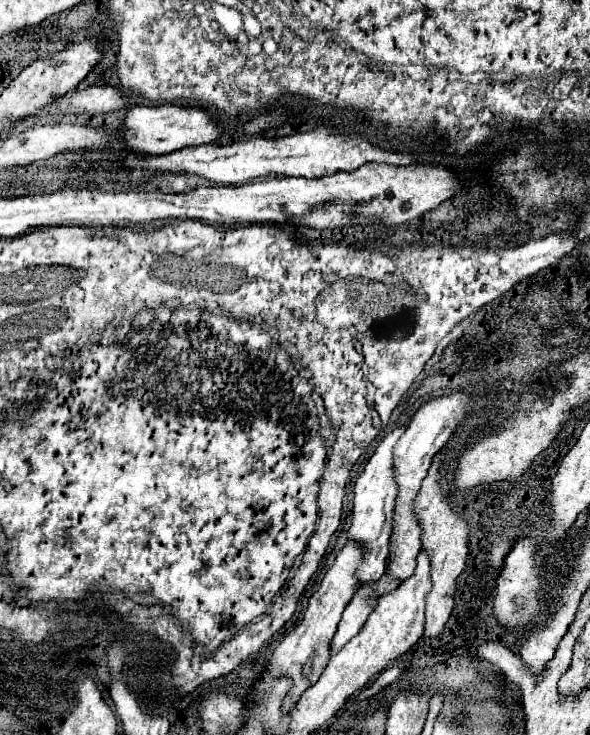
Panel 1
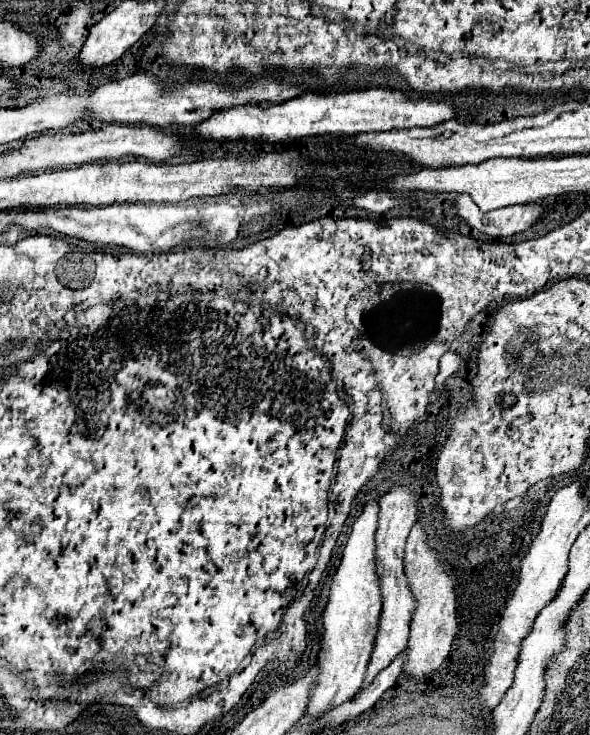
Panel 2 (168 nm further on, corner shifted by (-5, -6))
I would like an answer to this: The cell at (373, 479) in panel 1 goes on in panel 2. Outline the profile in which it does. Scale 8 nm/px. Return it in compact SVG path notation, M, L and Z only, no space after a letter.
M372 500L364 506L362 514L354 522L352 534L344 548L342 564L332 580L330 602L324 610L324 646L318 662L318 678L310 688L310 702L306 716L320 716L356 696L374 646L374 632L380 616L382 596L374 566L374 532L378 522L378 502Z

